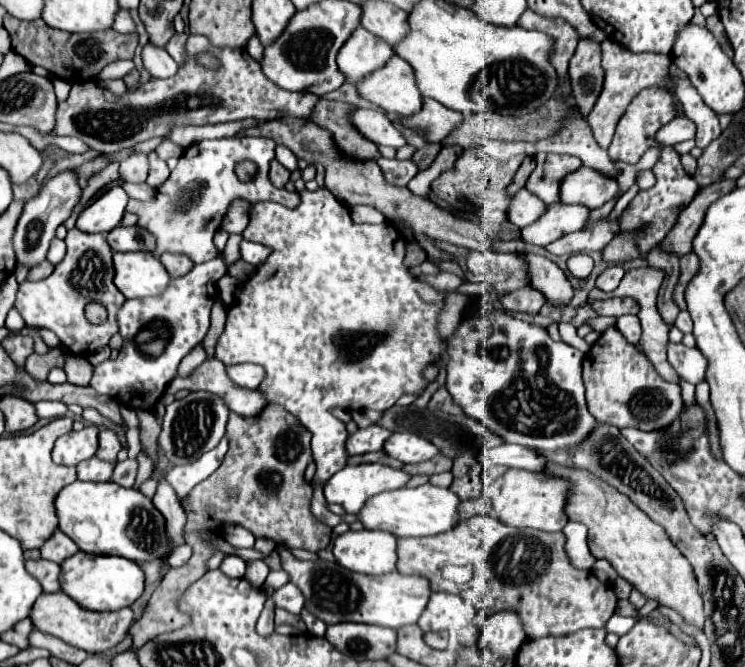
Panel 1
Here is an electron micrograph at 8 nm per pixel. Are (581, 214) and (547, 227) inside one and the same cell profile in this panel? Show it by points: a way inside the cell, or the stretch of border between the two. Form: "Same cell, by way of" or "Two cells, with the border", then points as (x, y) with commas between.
Same cell, by way of (564, 221)

